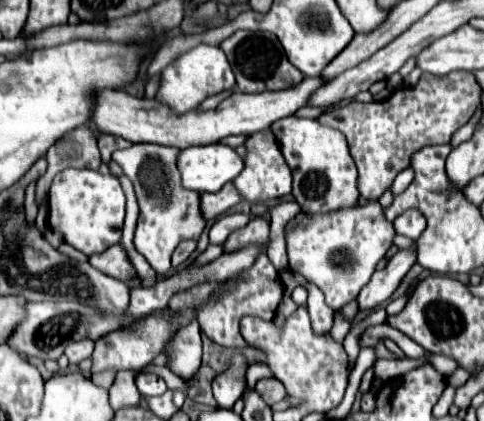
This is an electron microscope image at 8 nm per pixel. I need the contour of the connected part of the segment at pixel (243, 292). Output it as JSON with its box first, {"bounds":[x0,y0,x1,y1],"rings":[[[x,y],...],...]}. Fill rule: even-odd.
{"bounds":[199,255,283,347],"rings":[[[259,255],[259,259],[255,261],[255,267],[247,269],[247,275],[251,275],[251,283],[243,283],[243,287],[239,287],[239,291],[235,291],[231,299],[223,299],[223,303],[215,303],[215,307],[211,307],[211,311],[207,311],[207,315],[199,319],[201,331],[219,345],[225,345],[225,347],[245,347],[247,345],[243,343],[243,337],[239,333],[239,321],[245,315],[257,315],[265,321],[271,321],[275,317],[275,309],[283,297],[283,283],[279,279],[279,273],[267,259],[267,255]]]}

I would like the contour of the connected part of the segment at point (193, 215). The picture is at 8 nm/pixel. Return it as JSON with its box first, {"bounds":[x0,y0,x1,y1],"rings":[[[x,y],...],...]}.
{"bounds":[113,143,205,275],"rings":[[[139,143],[113,153],[113,159],[131,179],[141,209],[135,231],[135,249],[149,261],[157,275],[171,271],[171,253],[177,243],[183,239],[199,239],[205,227],[205,219],[199,215],[199,193],[183,191],[183,187],[179,187],[179,171],[175,167],[177,153],[179,149],[175,147],[153,143]]]}

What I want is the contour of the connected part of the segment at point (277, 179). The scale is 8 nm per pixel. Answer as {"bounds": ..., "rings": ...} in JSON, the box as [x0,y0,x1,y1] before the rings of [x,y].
{"bounds":[233,131,291,203],"rings":[[[257,131],[247,137],[245,149],[247,149],[247,155],[243,159],[245,167],[239,173],[239,177],[235,177],[235,181],[233,181],[237,193],[241,195],[241,201],[263,203],[269,199],[289,195],[291,193],[291,169],[289,169],[285,157],[281,155],[281,149],[275,141],[275,135],[271,131]]]}

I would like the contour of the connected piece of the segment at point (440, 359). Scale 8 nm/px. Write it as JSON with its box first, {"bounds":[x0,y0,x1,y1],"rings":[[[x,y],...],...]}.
{"bounds":[429,355,459,375],"rings":[[[429,355],[429,361],[441,375],[449,375],[459,367],[459,363],[455,359],[445,357],[445,355]]]}

